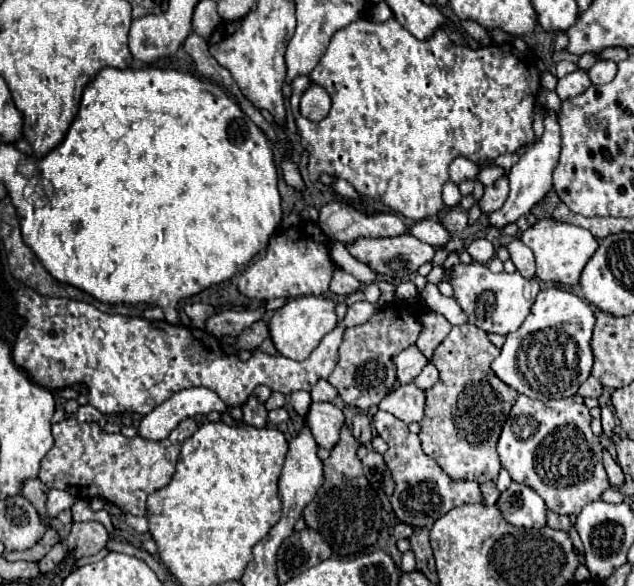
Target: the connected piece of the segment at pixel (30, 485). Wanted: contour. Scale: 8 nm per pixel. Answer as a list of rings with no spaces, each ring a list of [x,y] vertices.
[[[31,478],[31,480],[25,480],[23,488],[21,488],[21,496],[25,496],[35,508],[37,512],[41,514],[41,518],[45,522],[49,522],[49,516],[45,514],[45,500],[47,500],[47,486],[39,480],[39,478]]]

